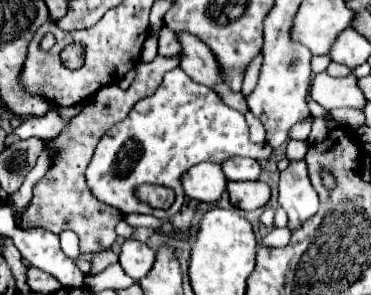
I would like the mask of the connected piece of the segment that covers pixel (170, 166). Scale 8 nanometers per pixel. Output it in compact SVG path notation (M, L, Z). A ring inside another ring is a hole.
M175 68L171 72L165 74L165 80L161 82L161 86L155 90L153 96L147 96L143 100L139 100L133 110L127 114L125 120L113 124L105 136L99 140L95 154L85 170L85 180L87 186L91 190L91 194L101 200L107 206L117 208L123 214L131 214L131 212L139 212L139 214L151 214L157 216L161 220L177 214L181 210L181 206L185 204L185 192L181 186L181 176L195 164L199 162L215 162L215 164L223 164L225 160L233 158L233 156L249 156L257 161L265 160L271 156L271 146L267 143L253 144L249 140L249 126L245 122L245 116L233 108L229 108L211 88L201 86L197 82L193 82L181 68ZM141 184L161 184L167 188L173 188L177 194L175 204L169 210L155 210L151 208L147 202L141 202L135 196L135 188L139 188Z

